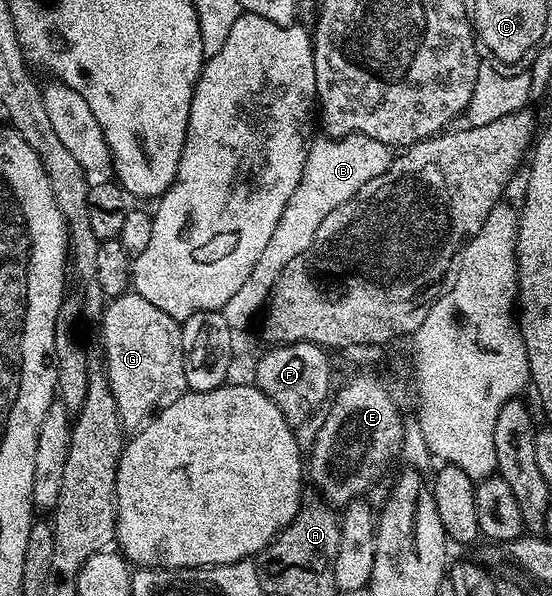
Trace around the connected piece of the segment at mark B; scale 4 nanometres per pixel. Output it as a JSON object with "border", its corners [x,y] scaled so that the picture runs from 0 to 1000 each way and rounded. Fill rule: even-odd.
{"border":[[[636,223],[625,230],[596,230],[580,227],[560,242],[554,260],[554,280],[547,287],[543,310],[533,314],[533,327],[525,327],[525,341],[518,341],[518,354],[511,354],[511,367],[504,367],[504,381],[496,381],[496,394],[489,394],[489,408],[482,408],[482,421],[460,441],[460,455],[446,475],[438,475],[433,492],[435,498],[422,495],[417,508],[409,508],[402,520],[413,547],[442,545],[442,539],[466,537],[467,529],[457,522],[457,505],[473,505],[484,513],[486,500],[478,492],[493,493],[486,482],[486,471],[500,470],[504,461],[518,448],[514,438],[522,436],[522,411],[551,411],[556,418],[562,408],[569,408],[569,394],[576,388],[572,371],[583,374],[580,357],[598,361],[594,351],[605,354],[605,347],[620,347],[670,300],[685,300],[692,287],[699,287],[710,277],[714,257],[705,245],[685,240],[685,233],[670,233],[670,227]],[[580,230],[580,232],[578,232]]]}

